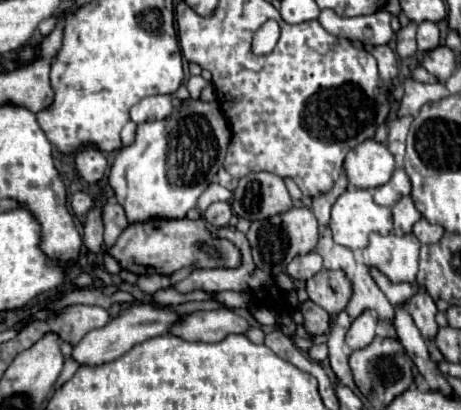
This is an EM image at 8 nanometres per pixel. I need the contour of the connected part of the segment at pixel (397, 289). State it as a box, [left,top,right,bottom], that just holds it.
[371,268,417,308]

